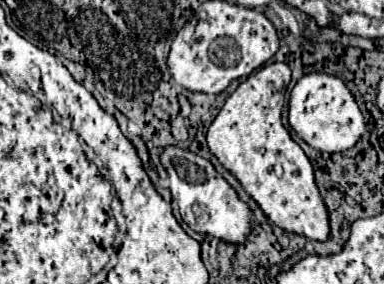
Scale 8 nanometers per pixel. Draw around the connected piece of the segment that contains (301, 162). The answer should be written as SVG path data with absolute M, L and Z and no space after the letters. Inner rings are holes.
M285 63L263 65L231 93L207 129L207 145L219 163L237 177L245 193L257 201L265 217L287 233L325 241L329 217L315 185L313 167L303 149L291 139L281 123L285 89L291 81L291 69Z

